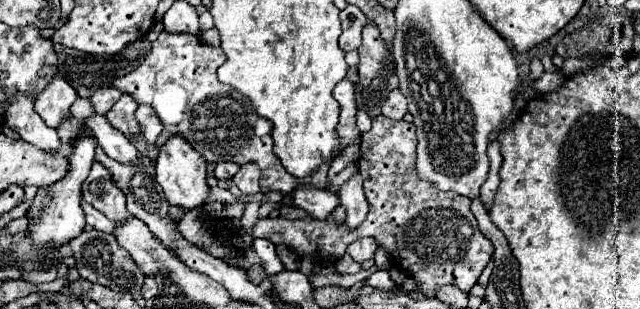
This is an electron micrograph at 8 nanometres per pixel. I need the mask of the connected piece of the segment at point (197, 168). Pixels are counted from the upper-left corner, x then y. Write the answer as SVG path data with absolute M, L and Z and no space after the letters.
M177 134L169 138L163 146L159 146L159 156L155 162L155 178L161 184L169 204L173 206L197 208L207 198L209 186L205 182L205 158L201 158L197 150L193 150L193 146L189 146L189 142L185 142L185 138Z

